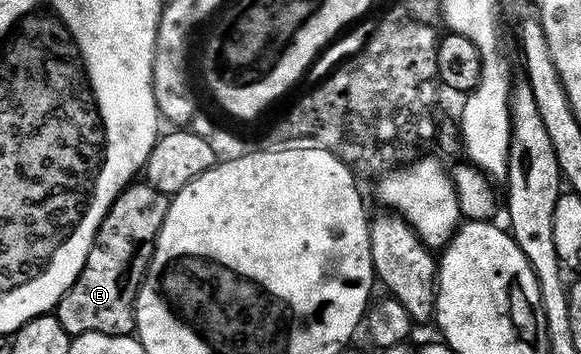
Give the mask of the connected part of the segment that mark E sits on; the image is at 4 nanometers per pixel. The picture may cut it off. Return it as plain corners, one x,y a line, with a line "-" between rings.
146,182
128,184
112,202
96,230
78,278
53,309
53,315
61,322
68,336
74,338
86,332
114,336
134,333
135,291
139,289
139,281
145,271
145,250
154,245
168,203
164,193

